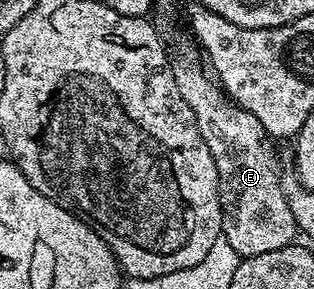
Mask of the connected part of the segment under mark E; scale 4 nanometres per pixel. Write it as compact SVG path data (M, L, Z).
M180 48L174 52L172 73L174 82L178 82L178 94L182 94L190 110L194 110L202 142L210 146L210 158L214 158L214 166L218 166L218 190L224 211L222 238L230 242L242 258L282 250L297 239L298 229L294 214L290 212L290 202L284 196L281 173L276 173L276 164L264 145L264 128L254 114L239 108L224 93L215 75L206 70L201 53L192 48Z

